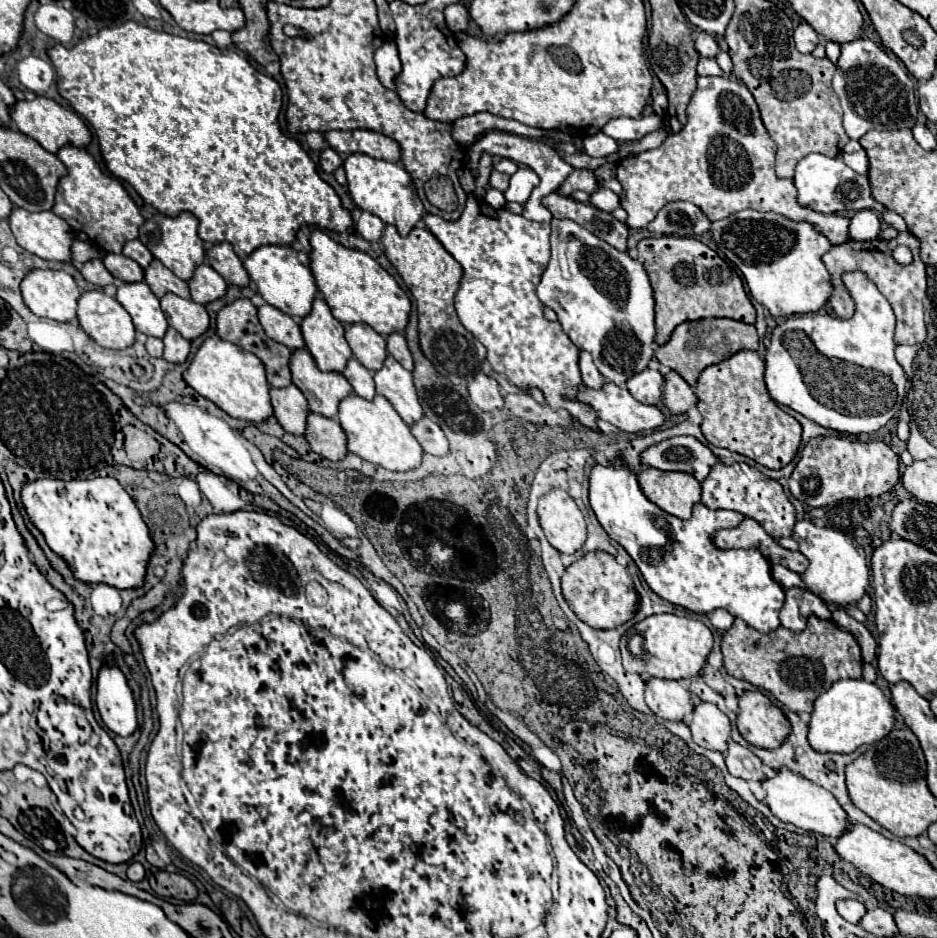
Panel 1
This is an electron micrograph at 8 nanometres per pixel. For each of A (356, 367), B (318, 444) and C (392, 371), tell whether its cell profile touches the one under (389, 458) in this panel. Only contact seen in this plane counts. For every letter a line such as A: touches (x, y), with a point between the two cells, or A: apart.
A: touches (364, 397)
B: touches (344, 433)
C: touches (394, 409)

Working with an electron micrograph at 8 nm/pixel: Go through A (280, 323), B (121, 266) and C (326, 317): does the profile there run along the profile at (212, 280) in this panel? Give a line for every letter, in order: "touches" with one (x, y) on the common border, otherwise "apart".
A: apart
B: apart
C: apart

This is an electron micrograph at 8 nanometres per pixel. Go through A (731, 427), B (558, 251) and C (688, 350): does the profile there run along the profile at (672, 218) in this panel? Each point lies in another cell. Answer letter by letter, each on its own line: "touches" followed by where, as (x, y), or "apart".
A: apart
B: apart
C: apart

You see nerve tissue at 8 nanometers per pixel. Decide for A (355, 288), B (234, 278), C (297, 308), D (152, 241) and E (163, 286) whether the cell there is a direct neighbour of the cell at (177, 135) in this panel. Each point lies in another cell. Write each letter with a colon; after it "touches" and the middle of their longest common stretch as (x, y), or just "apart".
A: touches (324, 230)
B: touches (231, 246)
C: touches (265, 245)
D: touches (192, 215)
E: apart

